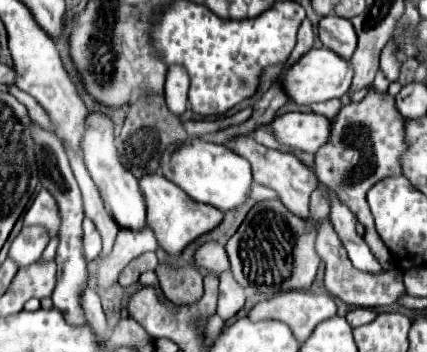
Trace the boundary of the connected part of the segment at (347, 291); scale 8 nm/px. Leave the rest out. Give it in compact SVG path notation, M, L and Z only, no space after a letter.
M322 218L316 222L318 226L318 236L316 236L316 252L320 254L324 266L326 266L326 274L324 274L324 286L326 290L344 300L346 304L352 306L364 306L364 308L372 308L372 306L386 306L386 304L394 304L398 300L400 294L404 294L404 284L402 284L402 274L398 270L388 270L382 274L364 274L360 270L356 270L352 266L352 262L348 260L346 248L344 244L340 244L340 238L336 236L330 218Z

